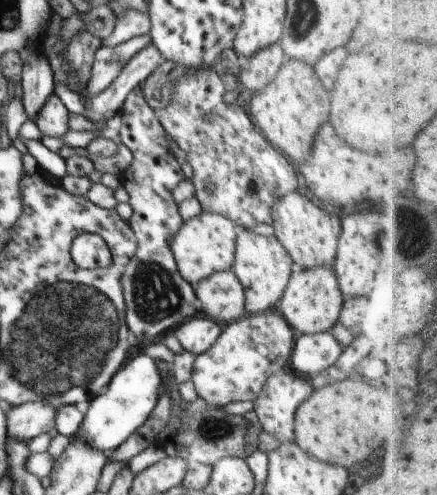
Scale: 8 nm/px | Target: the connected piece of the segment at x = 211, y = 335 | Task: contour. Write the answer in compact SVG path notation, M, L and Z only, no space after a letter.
M195 316L176 327L172 333L185 351L198 355L207 352L215 344L222 329L221 324L205 316Z

